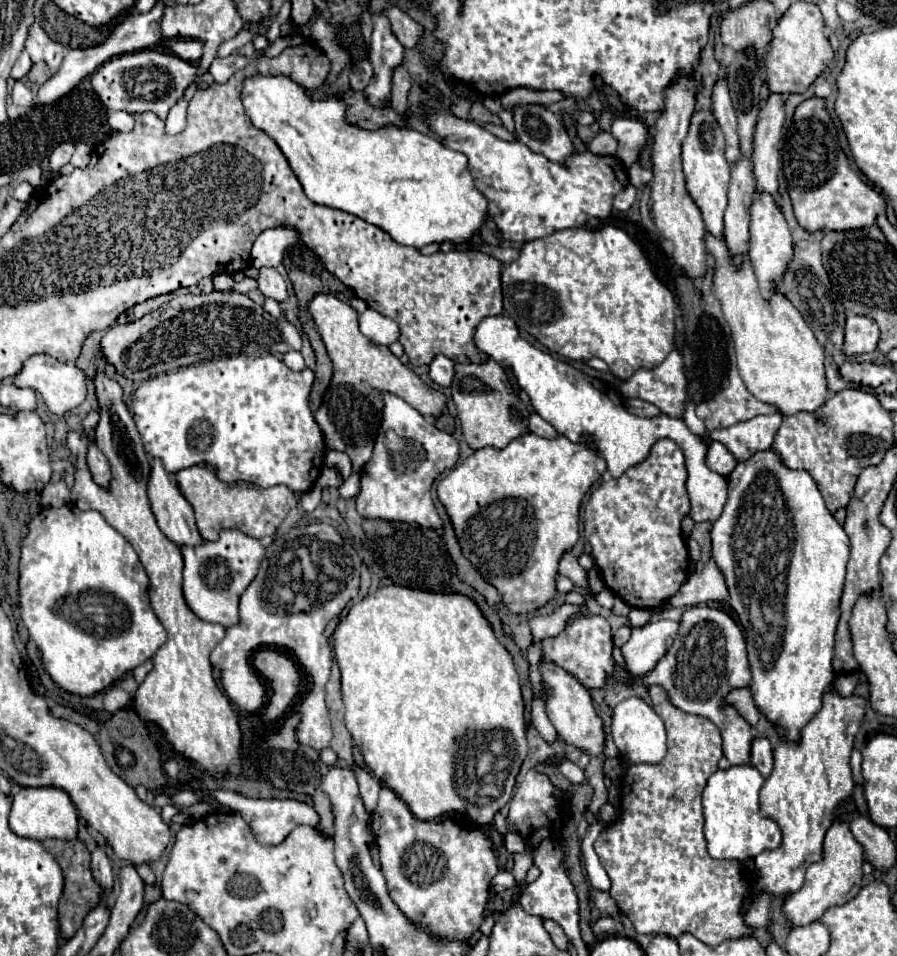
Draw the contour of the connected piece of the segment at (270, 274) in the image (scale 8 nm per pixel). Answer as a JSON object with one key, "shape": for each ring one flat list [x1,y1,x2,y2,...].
{"shape":[[261,268,259,290,263,292,263,296,269,296,269,298,277,300,279,304,289,298,287,282,285,282,285,278,275,268]]}

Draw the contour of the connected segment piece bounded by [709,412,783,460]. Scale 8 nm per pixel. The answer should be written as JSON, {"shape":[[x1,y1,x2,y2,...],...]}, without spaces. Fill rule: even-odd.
{"shape":[[779,412,769,416,755,416,747,422,733,424,723,430,713,430,709,436,729,448,737,460,747,460,759,450,771,448,775,432,779,430,783,416]]}

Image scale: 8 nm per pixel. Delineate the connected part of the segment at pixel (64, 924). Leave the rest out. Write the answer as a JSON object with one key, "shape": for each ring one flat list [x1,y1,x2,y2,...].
{"shape":[[45,840,43,842,45,850,49,854,53,854,53,858,59,862,63,874,65,874,65,892,61,896,61,902,59,902,59,932,65,940,73,938,73,934,79,930,79,926,83,924,85,916,97,906,101,904,101,896,103,896,103,886,99,882,95,882,93,874,91,874,91,858,89,858,89,848,85,842,81,840]]}

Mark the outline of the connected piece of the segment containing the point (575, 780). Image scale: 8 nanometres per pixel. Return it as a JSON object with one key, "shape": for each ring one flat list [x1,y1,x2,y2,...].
{"shape":[[563,760,563,762,559,764,559,770,561,770,561,774,563,774,571,784,583,784,583,782,585,782,583,772,579,770,579,766,575,766,575,764,569,762,569,760]]}

